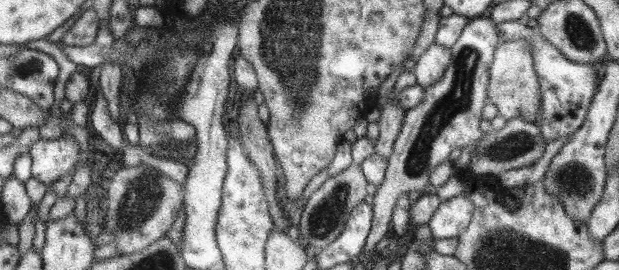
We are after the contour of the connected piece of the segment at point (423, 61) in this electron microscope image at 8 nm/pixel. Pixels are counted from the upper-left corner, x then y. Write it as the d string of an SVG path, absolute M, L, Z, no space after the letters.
M436 42L428 45L427 49L417 58L412 70L416 75L417 84L426 88L440 80L450 61L450 48Z

